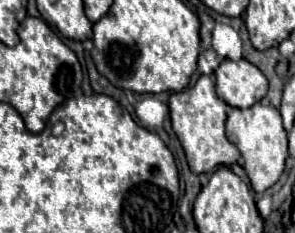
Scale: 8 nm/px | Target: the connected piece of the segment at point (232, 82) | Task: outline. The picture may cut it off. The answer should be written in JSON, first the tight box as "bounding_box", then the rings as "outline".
{"bounding_box":[215,60,267,108],"outline":[[[223,60],[215,70],[217,78],[217,96],[233,108],[251,108],[267,94],[265,74],[247,62],[241,60]]]}

